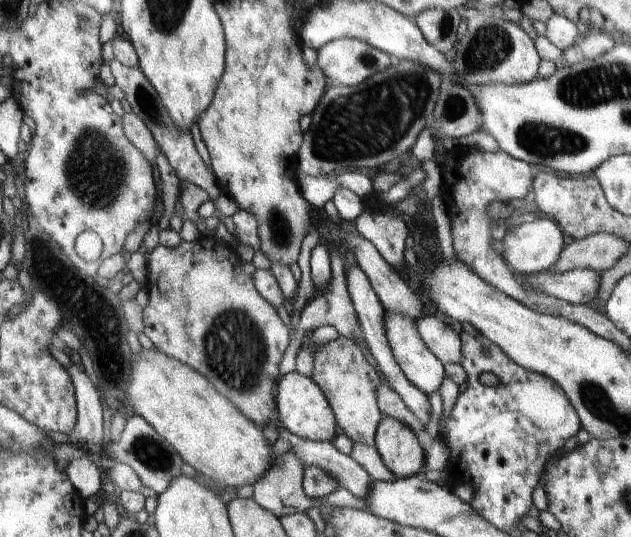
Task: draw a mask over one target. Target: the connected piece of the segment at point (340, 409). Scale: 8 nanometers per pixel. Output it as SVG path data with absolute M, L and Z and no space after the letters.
M338 336L322 347L314 347L312 357L312 381L326 397L340 431L350 437L353 443L374 447L375 433L383 416L378 409L376 397L376 387L384 383L382 377L368 362L356 342L345 336Z

